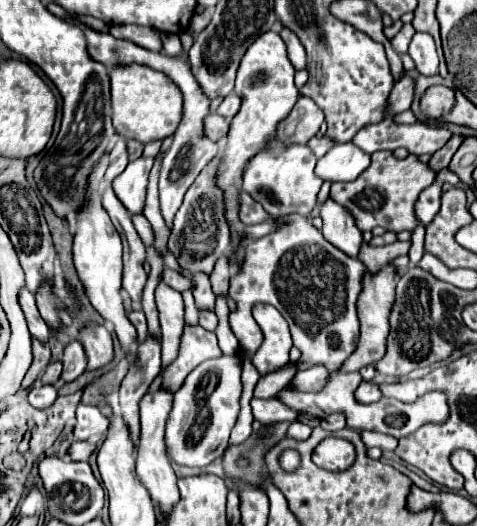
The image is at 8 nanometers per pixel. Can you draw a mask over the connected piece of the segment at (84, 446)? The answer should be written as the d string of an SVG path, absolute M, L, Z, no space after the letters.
M74 441L68 449L68 457L72 461L86 461L92 451L94 451L94 445L90 445L86 441Z

